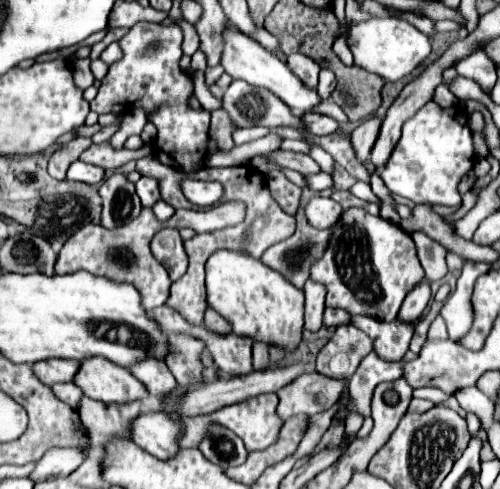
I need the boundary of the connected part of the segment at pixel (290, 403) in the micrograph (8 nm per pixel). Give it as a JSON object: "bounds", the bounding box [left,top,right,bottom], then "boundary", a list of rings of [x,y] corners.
{"bounds":[278,372,344,420],"boundary":[[[304,372],[292,384],[280,388],[278,392],[278,416],[288,420],[298,414],[306,414],[312,418],[318,412],[324,412],[336,404],[340,392],[344,388],[344,380],[332,380],[318,372]]]}

